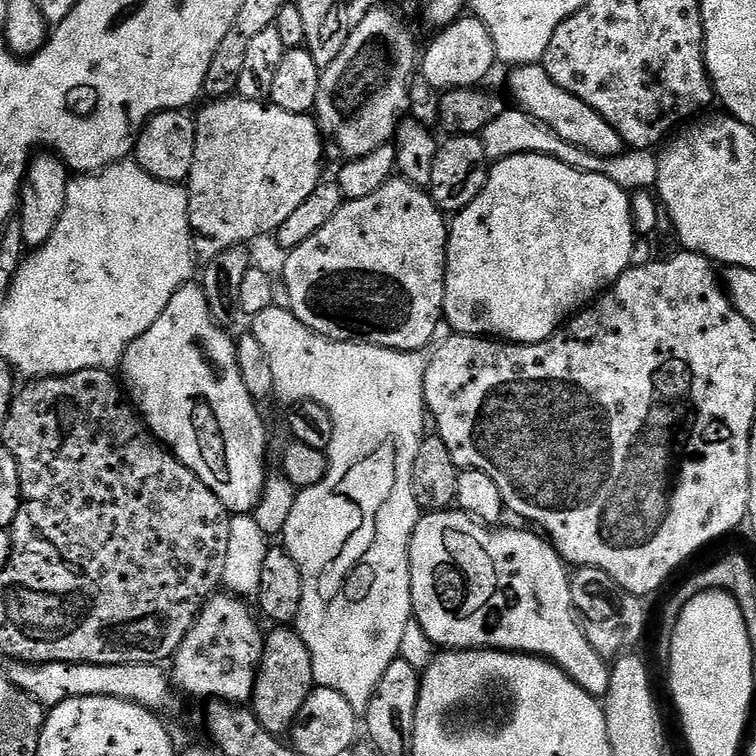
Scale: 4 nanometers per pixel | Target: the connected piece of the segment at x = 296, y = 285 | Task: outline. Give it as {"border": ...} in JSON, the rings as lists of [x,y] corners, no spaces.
{"border":[[[403,178],[388,180],[372,194],[366,194],[366,198],[341,204],[318,234],[310,234],[302,246],[287,253],[288,261],[284,264],[287,307],[309,330],[327,340],[373,344],[377,350],[389,348],[392,354],[427,349],[444,314],[449,227],[445,213],[423,187]]]}

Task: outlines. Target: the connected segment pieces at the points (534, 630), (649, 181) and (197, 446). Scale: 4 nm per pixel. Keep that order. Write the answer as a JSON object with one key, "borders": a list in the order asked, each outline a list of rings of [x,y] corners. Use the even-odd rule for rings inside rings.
{"borders":[[[[451,511],[447,512],[429,512],[421,515],[420,521],[416,524],[416,529],[412,531],[412,541],[408,547],[408,557],[410,558],[410,590],[412,591],[412,615],[415,623],[420,623],[420,628],[424,631],[424,636],[428,640],[433,640],[437,644],[437,649],[440,650],[463,650],[465,648],[495,648],[498,652],[527,652],[529,656],[542,656],[545,660],[551,660],[553,664],[558,665],[565,674],[580,686],[582,690],[586,690],[591,696],[602,698],[608,692],[610,686],[610,664],[605,657],[598,654],[598,650],[594,650],[594,646],[590,646],[590,642],[586,642],[586,634],[582,634],[580,622],[576,619],[576,613],[572,610],[572,599],[570,598],[570,572],[563,560],[560,558],[559,552],[552,547],[551,543],[543,535],[537,534],[535,531],[523,532],[520,528],[504,528],[505,526],[476,526],[472,536],[448,536],[448,527],[452,524]]],[[[502,110],[499,112],[478,133],[484,147],[484,153],[487,154],[489,161],[495,162],[504,160],[507,156],[533,152],[543,156],[553,156],[555,160],[566,162],[566,166],[577,168],[583,172],[602,174],[629,194],[655,189],[658,178],[658,156],[655,151],[646,148],[633,148],[618,153],[614,158],[598,158],[578,146],[570,146],[570,142],[558,138],[545,124],[538,123],[535,118],[528,116],[525,112],[511,111]]],[[[196,282],[183,284],[166,302],[166,310],[162,310],[162,314],[158,314],[154,326],[150,326],[150,330],[146,330],[146,334],[142,334],[138,338],[134,338],[134,342],[130,342],[130,346],[124,351],[124,357],[120,359],[118,376],[122,381],[122,388],[126,393],[127,399],[132,407],[136,409],[140,419],[144,421],[144,425],[148,427],[148,431],[165,448],[169,449],[172,455],[177,456],[224,503],[224,507],[228,509],[229,513],[248,514],[253,511],[260,500],[260,495],[263,493],[266,477],[266,467],[264,468],[266,432],[264,430],[264,422],[260,418],[260,412],[256,409],[259,408],[257,401],[252,399],[251,394],[249,394],[246,386],[242,383],[241,375],[237,372],[236,346],[233,337],[228,337],[224,332],[227,331],[217,324],[210,314],[208,303],[204,297],[203,287]]]]}

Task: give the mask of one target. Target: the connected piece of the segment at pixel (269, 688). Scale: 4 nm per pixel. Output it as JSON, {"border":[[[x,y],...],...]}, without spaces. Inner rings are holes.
{"border":[[[276,626],[271,630],[273,632],[269,631],[264,637],[264,649],[256,670],[256,685],[250,707],[258,722],[262,722],[270,734],[283,737],[291,729],[313,690],[312,663],[310,650],[306,650],[306,642],[302,642],[295,627]]]}

